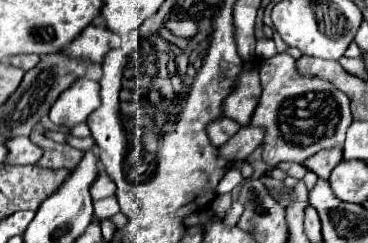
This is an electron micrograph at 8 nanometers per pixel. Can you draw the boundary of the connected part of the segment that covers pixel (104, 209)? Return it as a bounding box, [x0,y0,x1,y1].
[95,197,119,219]

